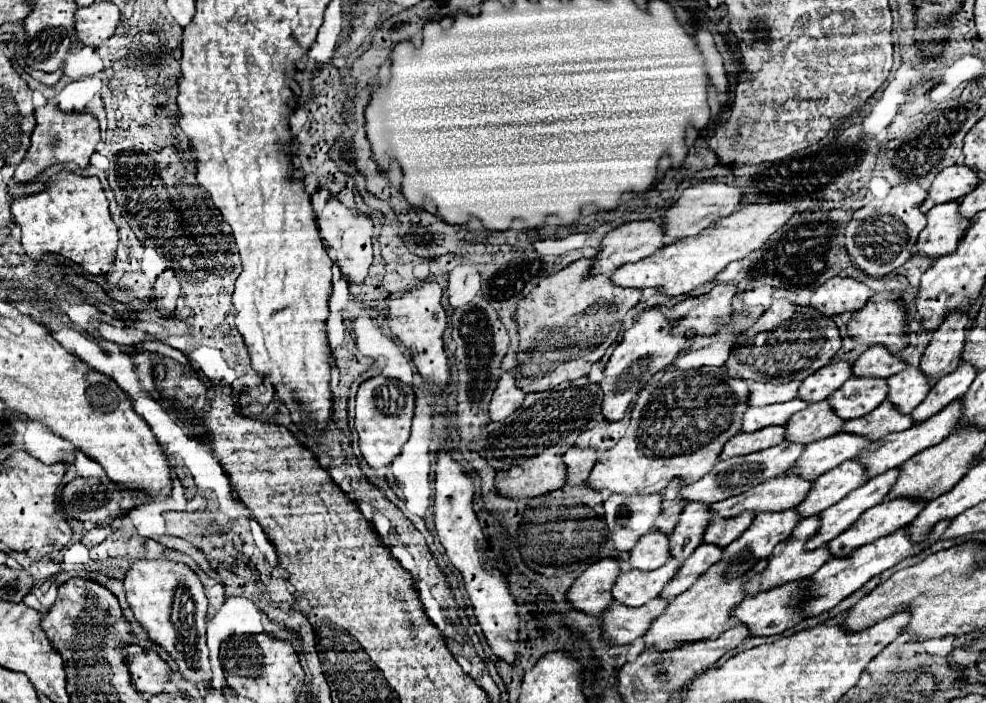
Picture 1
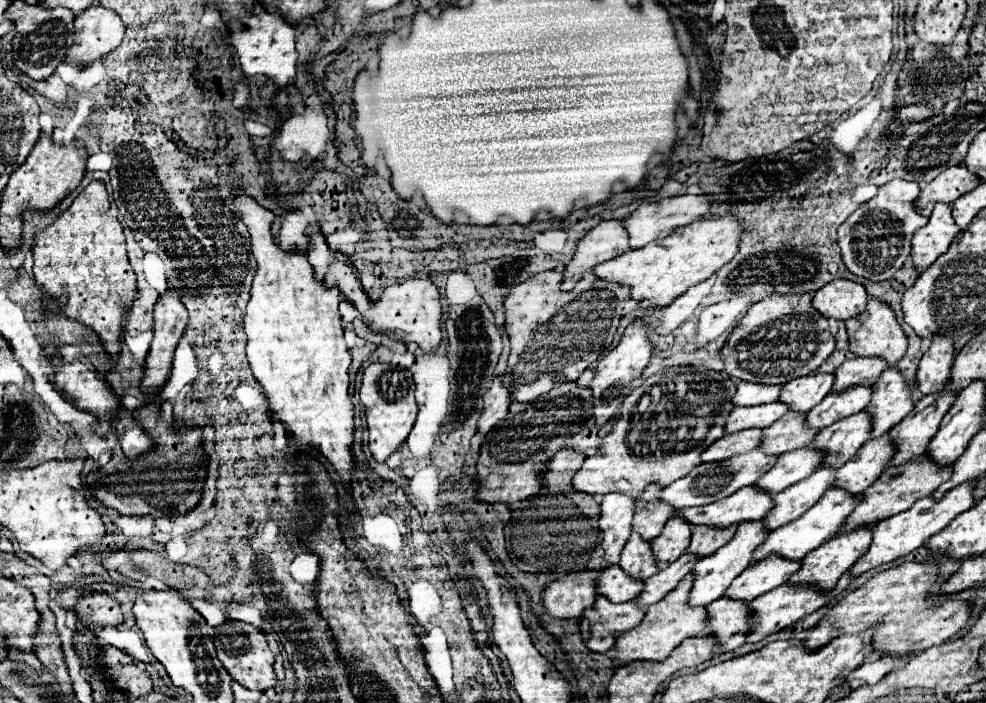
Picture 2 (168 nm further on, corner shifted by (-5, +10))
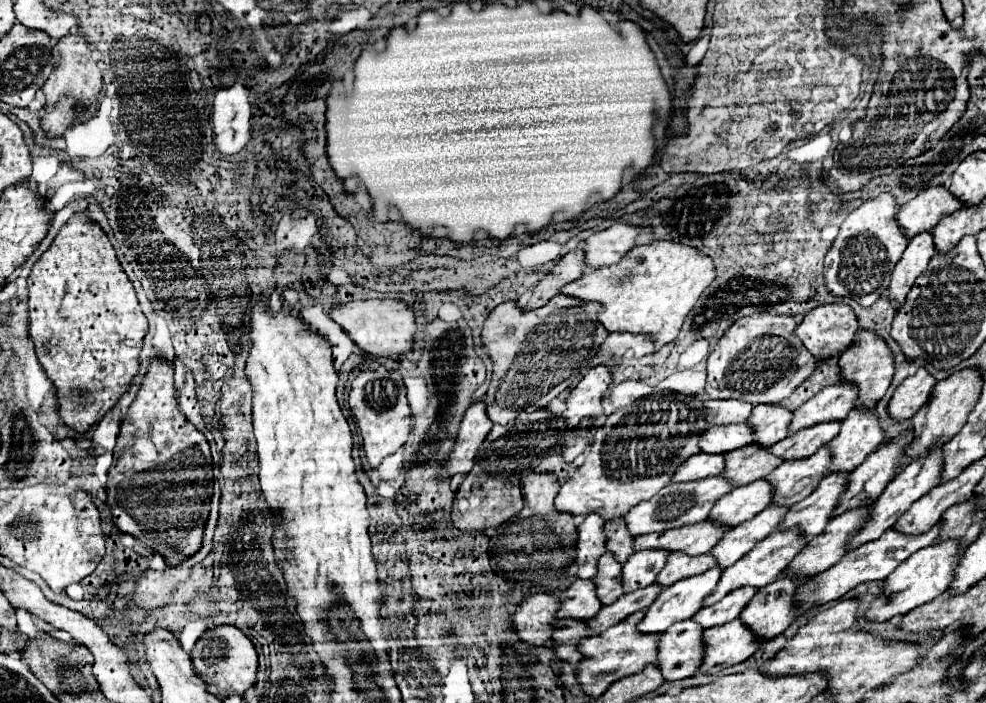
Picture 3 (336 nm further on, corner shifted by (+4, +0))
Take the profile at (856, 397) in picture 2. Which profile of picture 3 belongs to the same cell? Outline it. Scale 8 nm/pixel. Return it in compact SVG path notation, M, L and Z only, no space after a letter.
M817 423L817 427L807 427L805 431L797 431L797 435L787 435L781 443L775 443L771 451L783 459L803 459L837 437L839 429L841 423Z

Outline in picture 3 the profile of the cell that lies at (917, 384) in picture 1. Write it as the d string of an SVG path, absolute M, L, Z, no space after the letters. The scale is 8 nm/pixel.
M853 407L841 425L841 433L829 443L833 453L831 471L853 471L861 459L875 451L885 439L875 411Z

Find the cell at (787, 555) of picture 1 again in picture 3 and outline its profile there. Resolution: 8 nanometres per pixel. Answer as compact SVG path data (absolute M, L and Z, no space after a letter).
M739 587L739 589L731 591L731 593L727 593L715 605L699 609L693 619L697 623L701 623L705 629L729 623L729 621L733 621L733 619L737 619L741 615L741 611L745 609L745 603L749 603L749 599L753 599L753 595L757 591L759 591L757 587Z

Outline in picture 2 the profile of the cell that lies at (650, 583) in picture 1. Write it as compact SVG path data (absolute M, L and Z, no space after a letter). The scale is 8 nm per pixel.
M608 565L598 577L596 577L596 593L606 597L612 603L626 603L638 597L642 591L642 581L630 581L618 565Z

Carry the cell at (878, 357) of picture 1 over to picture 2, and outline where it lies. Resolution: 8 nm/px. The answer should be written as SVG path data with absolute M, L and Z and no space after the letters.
M854 357L850 361L844 361L834 371L834 385L832 393L842 393L854 385L874 385L878 381L880 373L886 369L886 361L878 361L878 357Z

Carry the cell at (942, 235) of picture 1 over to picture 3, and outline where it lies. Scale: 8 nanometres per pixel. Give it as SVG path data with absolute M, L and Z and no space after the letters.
M927 231L921 235L915 235L909 241L903 257L899 259L897 267L893 269L891 285L889 285L889 299L899 303L897 307L901 307L901 303L905 301L905 295L913 287L915 279L927 269L927 263L935 253L937 253L937 249L935 249L933 237Z

